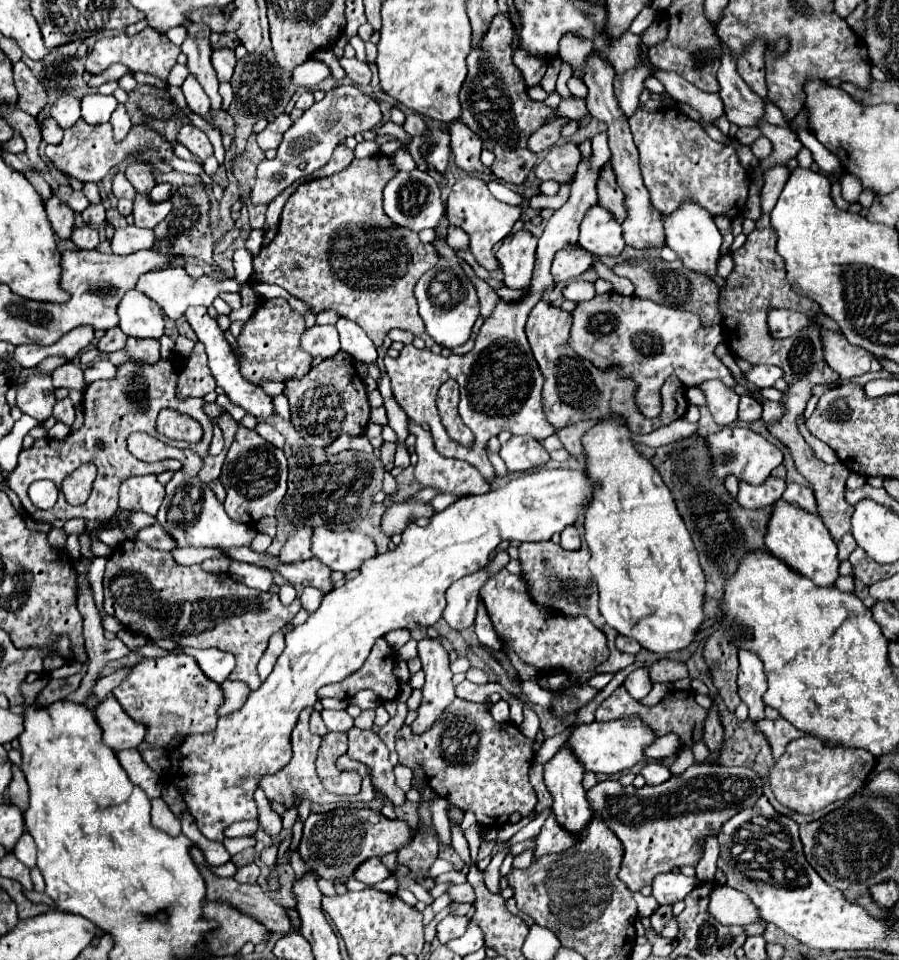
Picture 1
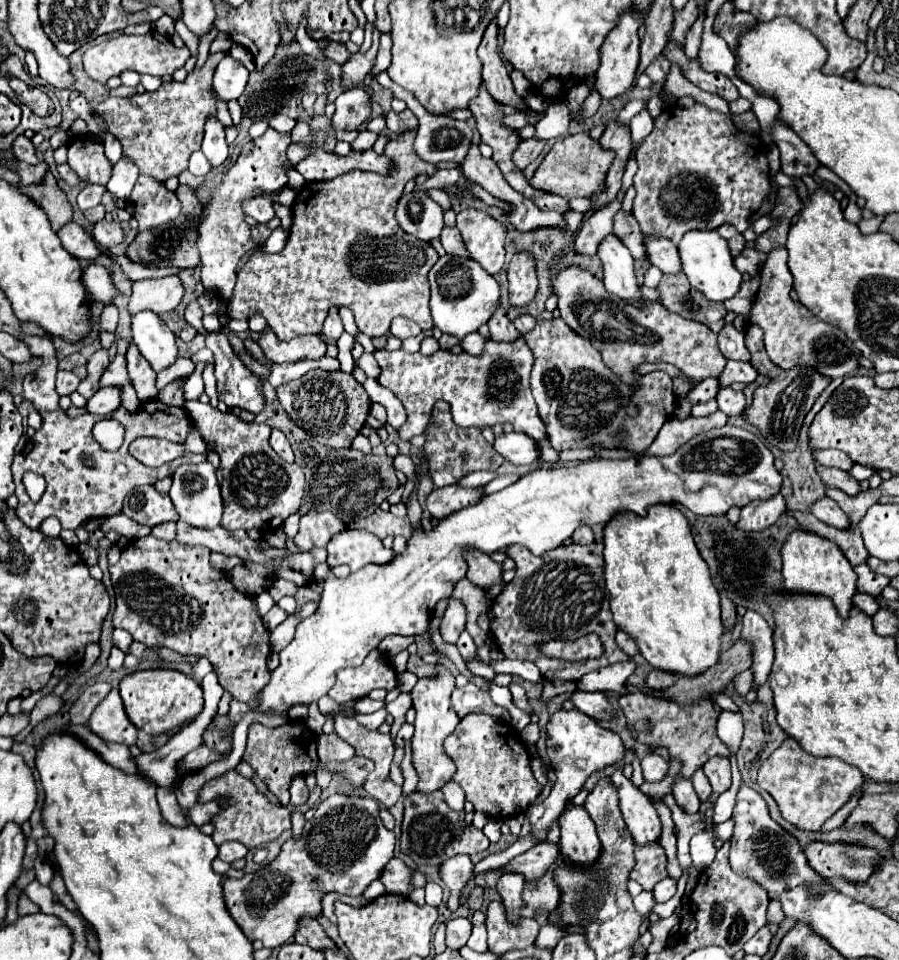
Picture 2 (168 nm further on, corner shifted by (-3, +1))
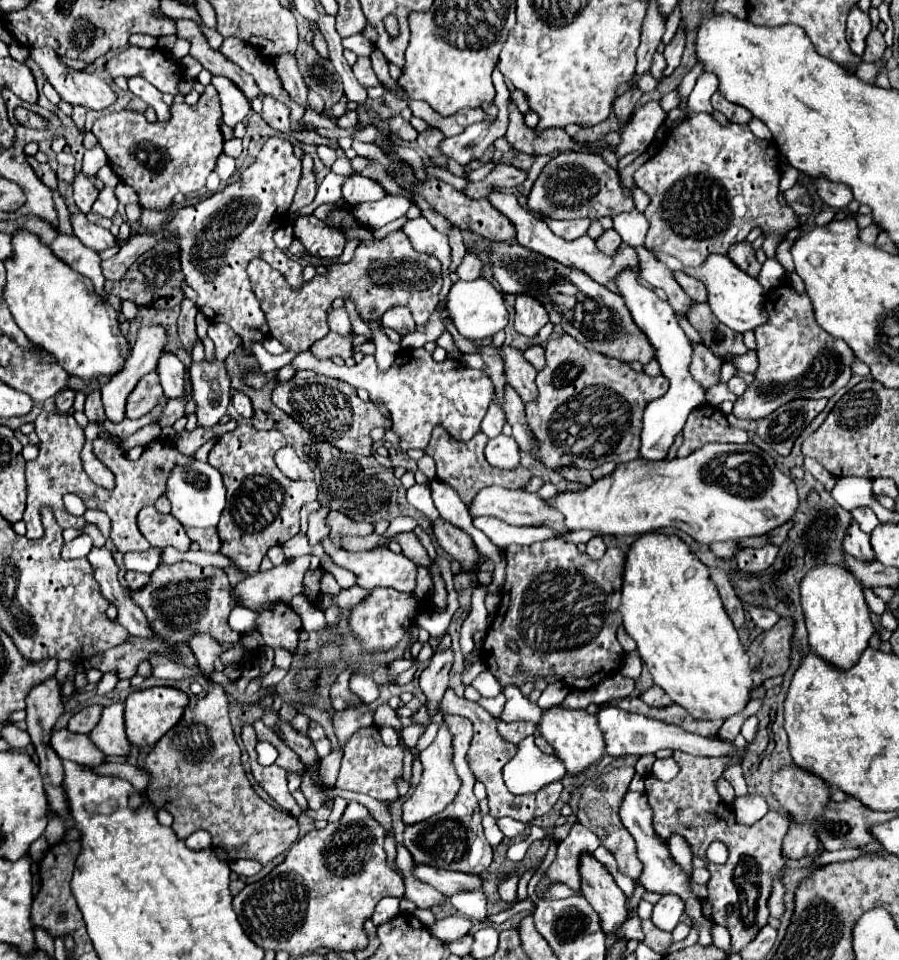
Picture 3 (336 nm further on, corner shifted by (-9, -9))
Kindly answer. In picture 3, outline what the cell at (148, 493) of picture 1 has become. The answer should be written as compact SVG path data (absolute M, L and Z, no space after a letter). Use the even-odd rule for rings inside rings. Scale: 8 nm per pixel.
M145 506L137 516L139 532L155 548L175 546L177 550L189 550L191 540L185 534L185 528L171 516L157 512L155 506Z

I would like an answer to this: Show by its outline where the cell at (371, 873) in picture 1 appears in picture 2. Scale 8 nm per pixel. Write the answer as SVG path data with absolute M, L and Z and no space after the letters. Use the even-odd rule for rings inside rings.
M393 858L385 866L385 870L381 874L381 882L383 882L387 894L403 894L403 896L407 896L413 890L411 876L413 876L413 870L407 868L407 864L401 858Z

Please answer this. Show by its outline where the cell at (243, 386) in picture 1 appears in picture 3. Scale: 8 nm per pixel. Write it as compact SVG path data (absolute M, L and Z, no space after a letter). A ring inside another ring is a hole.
M235 390L231 396L231 404L235 406L235 410L245 418L251 420L253 418L253 406L251 406L251 398L247 394L243 394L241 390Z

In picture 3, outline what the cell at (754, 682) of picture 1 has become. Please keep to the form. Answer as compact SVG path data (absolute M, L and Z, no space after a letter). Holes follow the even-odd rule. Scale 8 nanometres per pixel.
M751 608L749 610L751 614L751 620L755 622L755 626L763 628L763 630L769 630L775 626L775 622L779 620L779 616L773 612L773 610L761 610L761 608Z

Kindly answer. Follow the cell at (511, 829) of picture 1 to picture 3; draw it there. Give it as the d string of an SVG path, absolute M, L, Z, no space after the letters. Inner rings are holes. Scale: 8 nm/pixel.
M535 736L521 740L517 754L503 768L503 780L513 794L537 792L543 786L565 776L561 762L557 762L553 756L543 754L533 740Z

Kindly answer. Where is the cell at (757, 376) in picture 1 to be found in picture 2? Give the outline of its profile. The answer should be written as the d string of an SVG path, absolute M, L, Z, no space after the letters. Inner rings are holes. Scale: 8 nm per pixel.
M729 360L727 366L723 368L723 372L719 374L719 388L725 388L733 382L743 382L749 384L757 378L757 370L749 364L749 362L737 362L737 360Z

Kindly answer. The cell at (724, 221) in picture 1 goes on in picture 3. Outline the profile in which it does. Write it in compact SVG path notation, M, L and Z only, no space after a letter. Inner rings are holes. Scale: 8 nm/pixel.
M739 242L739 244L733 244L729 248L729 258L733 258L733 262L745 270L749 276L757 276L759 270L761 270L761 264L757 262L755 258L755 250L751 248L749 242Z

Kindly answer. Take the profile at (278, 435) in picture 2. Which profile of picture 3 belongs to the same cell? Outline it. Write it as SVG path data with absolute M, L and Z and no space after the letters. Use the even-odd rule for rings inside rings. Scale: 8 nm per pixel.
M283 446L275 452L275 462L279 470L291 480L313 480L313 472L307 462L303 462L291 446Z

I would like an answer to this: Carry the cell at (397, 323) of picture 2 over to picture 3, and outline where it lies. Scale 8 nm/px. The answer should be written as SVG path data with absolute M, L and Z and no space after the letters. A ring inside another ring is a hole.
M405 308L387 310L387 312L383 314L381 324L387 326L387 328L397 330L401 336L407 336L407 334L413 334L413 332L415 332L415 322L413 322L409 310L405 310Z

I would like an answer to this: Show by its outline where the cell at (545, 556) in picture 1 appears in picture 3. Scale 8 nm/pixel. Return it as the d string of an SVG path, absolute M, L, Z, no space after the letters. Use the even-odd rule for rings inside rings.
M551 538L531 546L507 546L505 560L507 570L503 602L491 622L491 628L487 630L487 646L483 642L483 660L501 686L515 684L525 696L529 696L537 676L557 676L567 688L587 690L603 678L615 674L625 656L615 638L615 632L621 626L619 598L625 552L619 548L607 548L603 558L593 560L591 556L579 552L575 544L569 544L561 538ZM507 640L515 640L519 650L511 650ZM515 666L521 666L521 674L515 674Z

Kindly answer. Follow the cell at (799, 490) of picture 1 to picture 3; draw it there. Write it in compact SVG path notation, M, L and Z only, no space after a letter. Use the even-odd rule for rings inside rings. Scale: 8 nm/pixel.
M851 520L845 538L843 538L843 550L859 560L875 560L871 544L869 544L869 534L865 534L855 520Z

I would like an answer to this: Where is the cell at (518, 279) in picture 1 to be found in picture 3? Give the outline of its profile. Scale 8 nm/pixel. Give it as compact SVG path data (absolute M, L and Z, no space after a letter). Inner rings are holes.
M517 294L515 300L515 330L523 336L537 336L537 332L549 322L545 306L529 296L529 294Z

